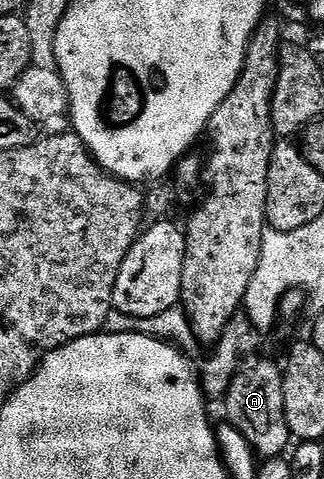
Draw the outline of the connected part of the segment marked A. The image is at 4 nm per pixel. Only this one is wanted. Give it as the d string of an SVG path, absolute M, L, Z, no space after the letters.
M246 358L223 395L225 411L229 414L226 415L228 422L233 423L235 429L239 429L243 437L247 437L247 441L251 441L262 460L284 456L291 447L291 436L283 405L284 380L282 368L278 364L276 367L269 359Z

